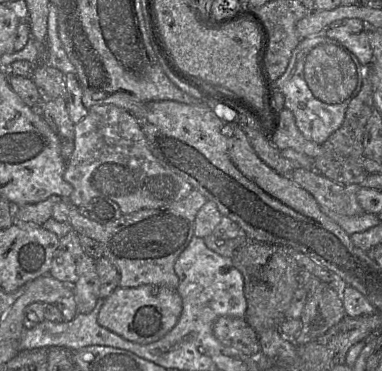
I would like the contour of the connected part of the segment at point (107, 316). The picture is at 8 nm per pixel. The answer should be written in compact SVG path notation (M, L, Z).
M163 285L118 287L105 299L98 314L98 324L126 340L149 344L164 337L176 325L182 310L182 298L176 289Z

